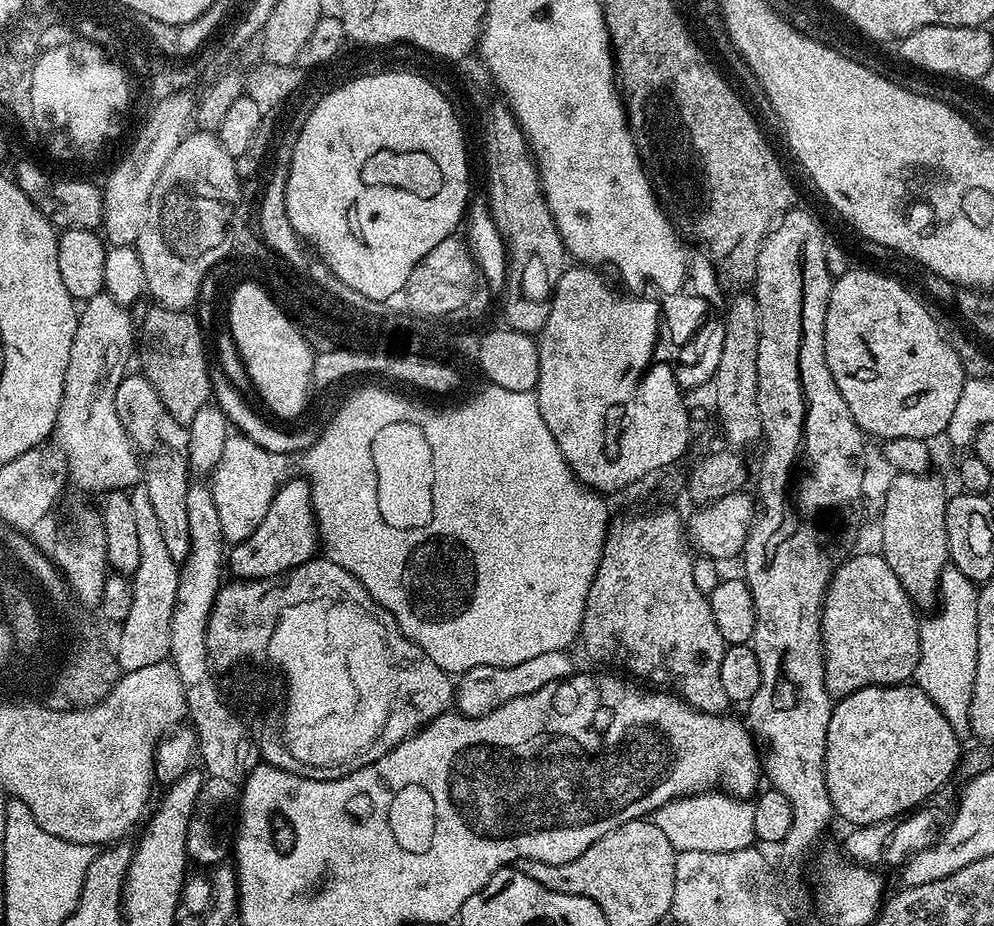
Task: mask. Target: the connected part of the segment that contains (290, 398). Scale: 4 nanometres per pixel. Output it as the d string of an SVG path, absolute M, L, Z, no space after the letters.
M240 282L231 289L226 300L226 332L232 335L232 344L244 363L244 372L250 383L256 387L260 400L276 416L284 420L292 420L304 412L308 404L308 388L313 387L312 363L314 353L308 344L299 325L284 308L272 297L271 291L264 284L246 284Z

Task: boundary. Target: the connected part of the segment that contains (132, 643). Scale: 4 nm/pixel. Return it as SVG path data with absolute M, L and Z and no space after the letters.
M136 486L130 492L134 506L134 523L138 525L138 570L131 573L130 581L134 590L134 606L122 621L120 649L114 655L117 665L124 672L142 670L142 666L154 666L154 662L169 659L170 618L174 614L178 562L170 558L166 550L166 538L162 538L162 526L154 506L150 506L150 494L143 486Z

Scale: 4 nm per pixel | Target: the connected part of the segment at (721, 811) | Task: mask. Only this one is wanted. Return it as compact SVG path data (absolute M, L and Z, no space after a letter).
M719 790L671 800L652 814L652 821L669 839L677 853L732 852L751 847L756 840L753 803Z

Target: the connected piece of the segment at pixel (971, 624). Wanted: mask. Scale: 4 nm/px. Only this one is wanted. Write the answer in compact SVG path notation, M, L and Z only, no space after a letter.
M946 566L940 575L939 604L940 609L933 616L920 620L920 653L914 684L942 710L952 729L964 734L972 722L972 695L978 666L978 586L962 570Z

